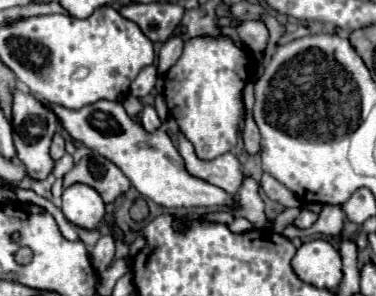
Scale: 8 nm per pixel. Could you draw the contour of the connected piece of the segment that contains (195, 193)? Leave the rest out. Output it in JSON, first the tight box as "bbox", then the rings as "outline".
{"bbox":[50,100,238,210],"outline":[[[100,100],[96,104],[88,104],[80,110],[68,110],[62,106],[50,106],[52,112],[60,118],[60,124],[68,130],[72,140],[82,142],[84,146],[96,150],[100,156],[114,162],[132,182],[132,186],[146,198],[154,200],[166,208],[212,208],[212,206],[228,206],[234,210],[238,202],[228,192],[218,186],[204,182],[192,174],[188,174],[184,160],[167,131],[178,131],[175,120],[168,116],[156,132],[146,132],[142,124],[132,120],[120,102]]]}

